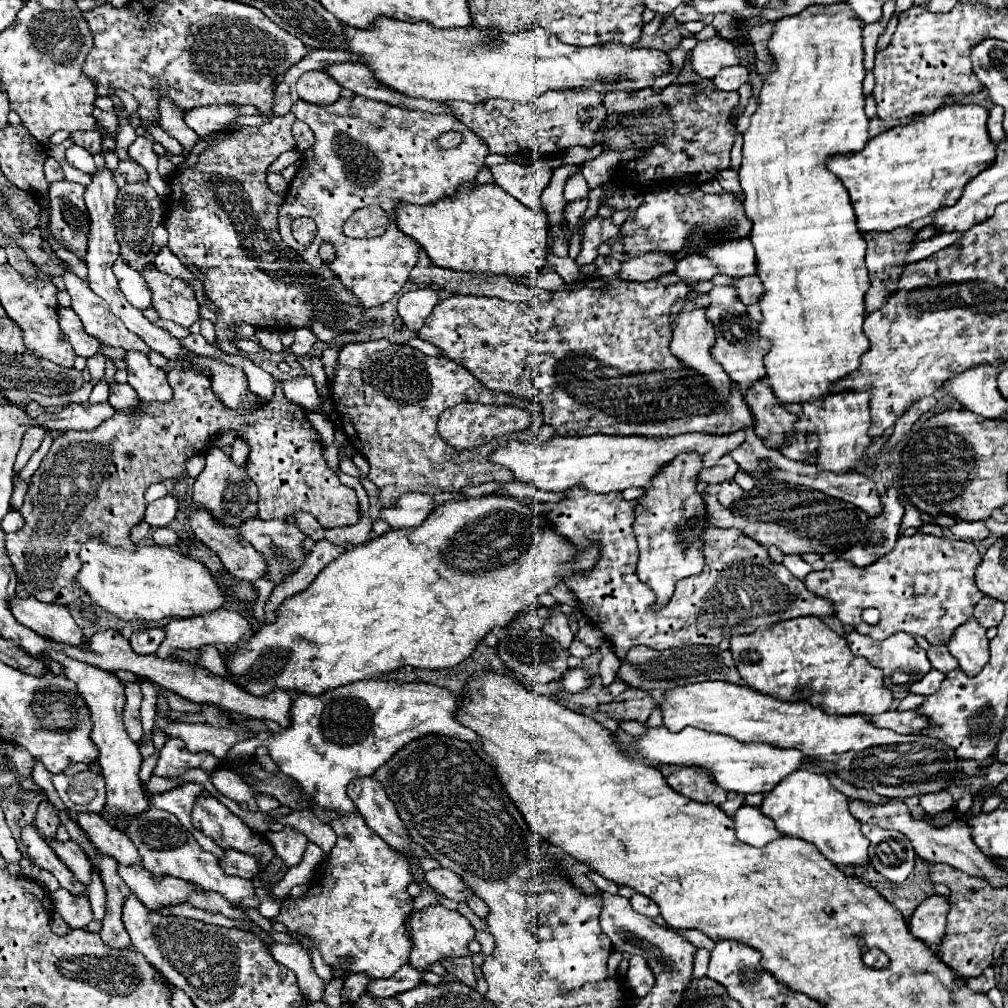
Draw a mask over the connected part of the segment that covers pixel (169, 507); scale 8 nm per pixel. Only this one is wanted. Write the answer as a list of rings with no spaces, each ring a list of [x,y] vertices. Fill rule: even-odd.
[[[166,495],[148,505],[144,521],[150,527],[166,527],[176,517],[176,511],[178,511],[178,501],[174,499],[174,495]]]

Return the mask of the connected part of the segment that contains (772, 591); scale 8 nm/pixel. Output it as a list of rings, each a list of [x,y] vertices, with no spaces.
[[[572,487],[564,491],[564,499],[560,503],[532,501],[530,507],[536,515],[544,515],[554,527],[554,531],[562,535],[566,541],[570,541],[576,549],[584,549],[590,543],[598,543],[600,559],[596,561],[594,569],[584,575],[566,577],[564,583],[574,591],[582,613],[604,633],[604,637],[612,643],[614,653],[620,659],[626,659],[626,653],[636,645],[646,645],[658,651],[684,647],[684,645],[718,645],[724,637],[752,633],[762,625],[774,625],[786,619],[804,617],[804,615],[826,617],[834,613],[834,607],[828,599],[822,599],[810,593],[806,585],[800,579],[796,579],[782,563],[774,563],[760,543],[754,543],[742,531],[716,529],[716,527],[704,529],[700,537],[704,541],[702,555],[706,559],[702,573],[678,581],[674,597],[662,607],[662,611],[656,611],[654,609],[656,593],[650,587],[646,587],[646,583],[642,583],[636,575],[638,547],[636,547],[636,537],[632,531],[636,501],[626,501],[620,491],[602,495],[602,493],[586,491],[584,487]]]

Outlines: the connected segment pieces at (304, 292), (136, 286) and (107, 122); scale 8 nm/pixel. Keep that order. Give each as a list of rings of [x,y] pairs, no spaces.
[[[288,113],[288,115],[282,115],[282,117],[272,117],[270,121],[262,123],[260,127],[240,127],[238,131],[230,133],[228,137],[224,137],[222,141],[214,141],[212,145],[208,145],[202,153],[200,153],[200,159],[198,163],[192,167],[192,169],[182,169],[178,171],[170,181],[170,195],[168,195],[168,201],[172,205],[170,211],[166,211],[166,229],[170,233],[170,241],[168,241],[168,249],[182,261],[182,265],[194,265],[198,267],[202,273],[204,273],[204,293],[206,297],[216,305],[218,309],[218,315],[216,315],[216,340],[218,347],[225,353],[237,354],[238,348],[231,340],[235,339],[234,327],[242,325],[242,323],[248,323],[256,329],[290,329],[290,327],[310,327],[314,331],[314,335],[324,341],[324,343],[332,343],[340,333],[344,331],[360,331],[366,327],[366,317],[364,317],[364,311],[358,311],[358,303],[354,303],[354,297],[346,291],[346,287],[342,287],[338,283],[338,277],[334,277],[334,273],[326,267],[320,267],[320,269],[314,269],[310,267],[308,263],[300,261],[298,255],[294,255],[294,251],[290,251],[290,247],[286,247],[286,243],[282,243],[280,239],[280,233],[278,233],[278,209],[284,201],[282,195],[274,195],[266,183],[266,171],[270,167],[270,163],[286,149],[294,149],[296,143],[294,143],[294,137],[292,137],[292,123],[296,121],[294,113]]]
[[[116,259],[112,269],[118,279],[118,287],[124,293],[124,297],[130,301],[130,305],[134,305],[136,309],[150,307],[150,289],[146,285],[146,281],[142,279],[142,275],[138,271],[130,269],[128,263],[122,259]]]
[[[94,109],[94,117],[96,117],[96,121],[100,121],[100,123],[110,131],[110,135],[116,139],[118,117],[116,117],[114,113],[104,113],[104,111],[98,111],[98,109]]]

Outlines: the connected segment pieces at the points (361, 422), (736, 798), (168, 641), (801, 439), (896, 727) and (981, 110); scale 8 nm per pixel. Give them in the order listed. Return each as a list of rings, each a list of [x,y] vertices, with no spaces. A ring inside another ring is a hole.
[[[388,339],[348,343],[340,349],[338,367],[334,369],[334,379],[330,383],[330,399],[340,417],[342,431],[352,443],[352,447],[370,463],[368,479],[380,489],[380,505],[394,507],[404,493],[428,493],[436,495],[442,491],[456,493],[470,485],[482,485],[488,481],[508,483],[514,481],[512,473],[502,465],[488,461],[490,443],[476,451],[454,451],[448,443],[438,439],[436,421],[438,415],[458,403],[502,403],[502,399],[512,399],[504,393],[494,393],[482,387],[466,369],[446,357],[428,357],[410,345],[394,345]]]
[[[730,791],[730,793],[728,793],[728,801],[726,801],[724,805],[720,805],[720,809],[722,809],[726,815],[732,817],[732,815],[742,807],[742,805],[744,805],[744,795]]]
[[[218,609],[218,611],[212,611],[210,615],[200,615],[200,617],[190,617],[190,619],[172,619],[164,627],[164,631],[166,631],[166,639],[158,647],[158,653],[156,653],[158,657],[170,657],[180,649],[200,649],[202,645],[216,645],[216,643],[234,647],[250,633],[250,625],[236,611]]]
[[[796,433],[796,435],[794,435],[794,443],[790,443],[790,447],[782,447],[780,451],[782,451],[782,455],[786,455],[788,459],[806,461],[806,463],[810,463],[810,465],[814,465],[814,463],[816,463],[816,457],[818,457],[816,451],[814,451],[814,453],[808,451],[808,447],[806,447],[806,437],[804,437],[802,433]]]
[[[886,711],[882,715],[876,717],[868,717],[868,721],[876,727],[884,727],[884,729],[892,729],[896,733],[920,733],[922,727],[928,727],[926,719],[922,719],[916,713],[908,713],[908,711]]]
[[[946,105],[946,107],[940,107],[934,115],[926,115],[922,119],[916,119],[904,127],[894,127],[894,129],[888,129],[884,133],[880,133],[878,137],[870,139],[864,147],[864,151],[860,153],[854,153],[854,155],[834,155],[828,159],[828,169],[844,183],[844,187],[848,189],[850,193],[850,199],[852,199],[852,207],[854,207],[854,213],[858,217],[858,227],[862,233],[866,231],[894,231],[896,227],[906,227],[910,225],[912,221],[916,219],[922,219],[926,215],[932,215],[934,211],[942,209],[942,207],[950,207],[954,205],[960,197],[962,197],[962,191],[966,187],[966,183],[970,179],[974,179],[978,173],[982,173],[986,167],[990,167],[996,159],[996,145],[992,143],[990,135],[988,135],[988,127],[986,127],[986,121],[988,121],[988,109],[986,107],[980,107],[980,105]]]

